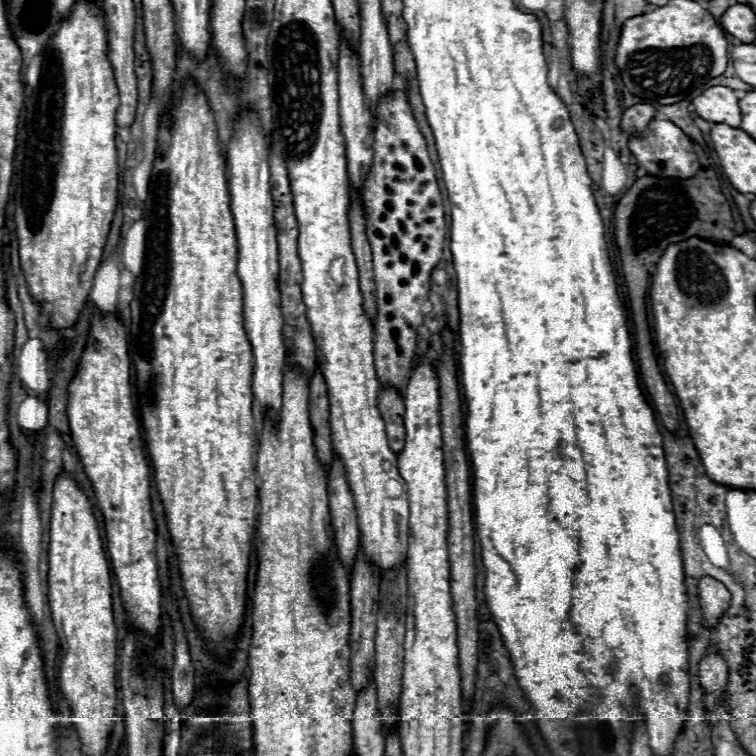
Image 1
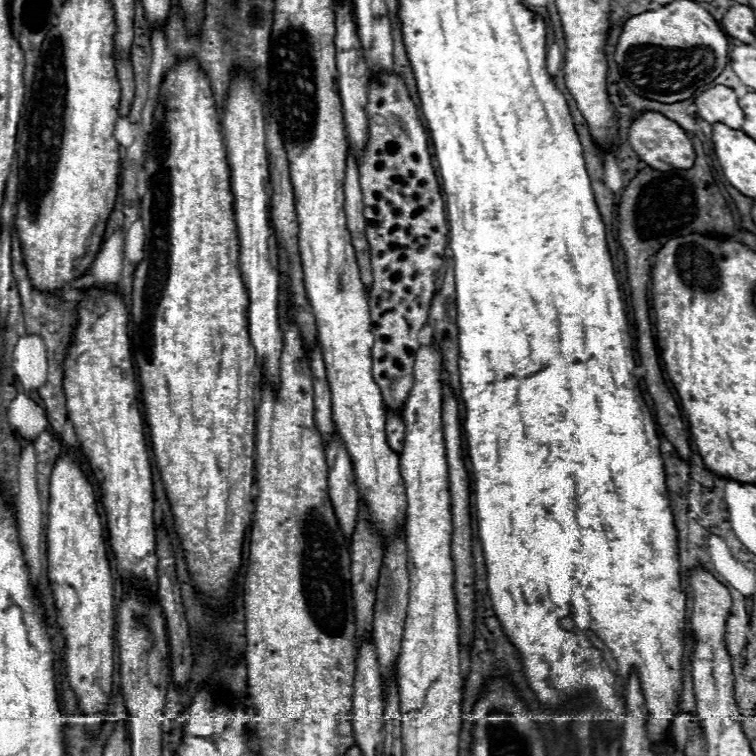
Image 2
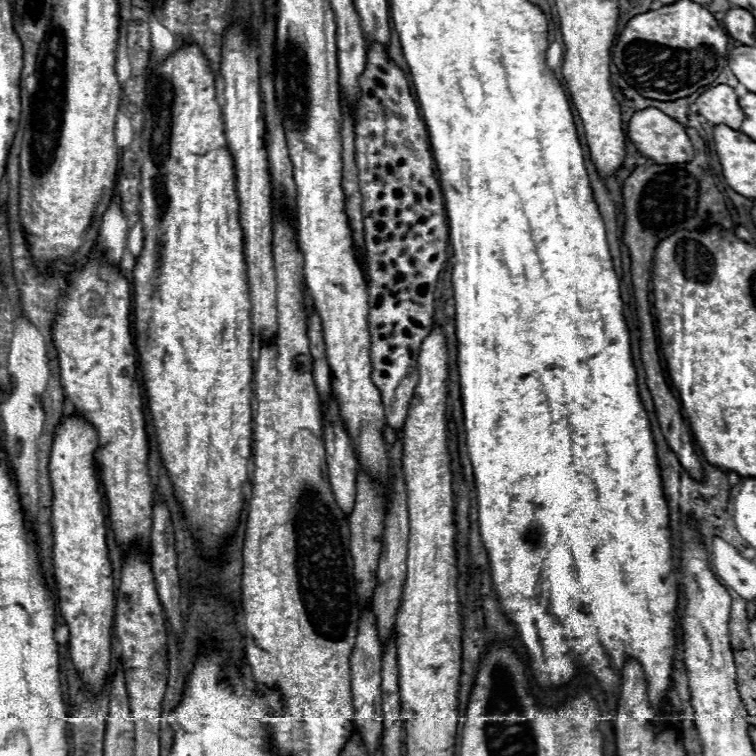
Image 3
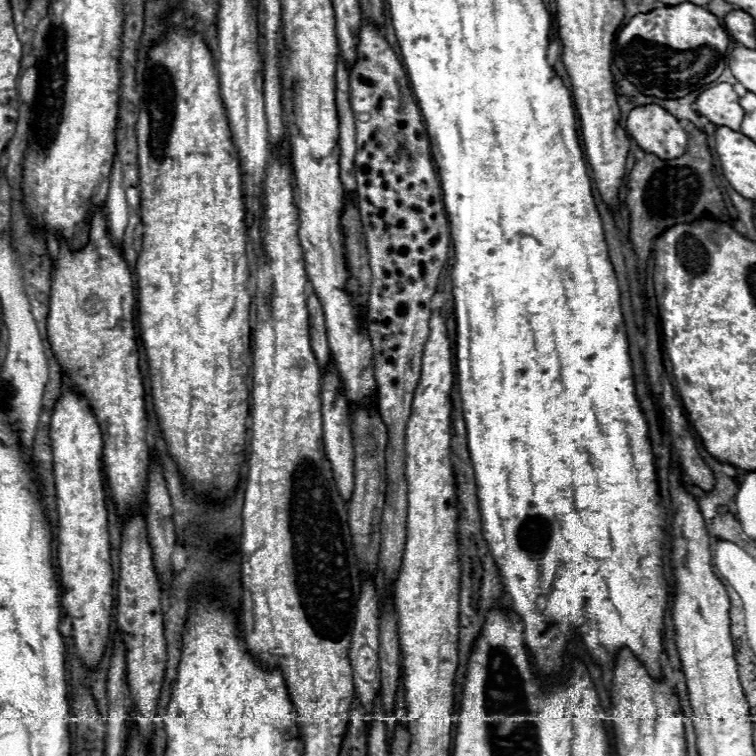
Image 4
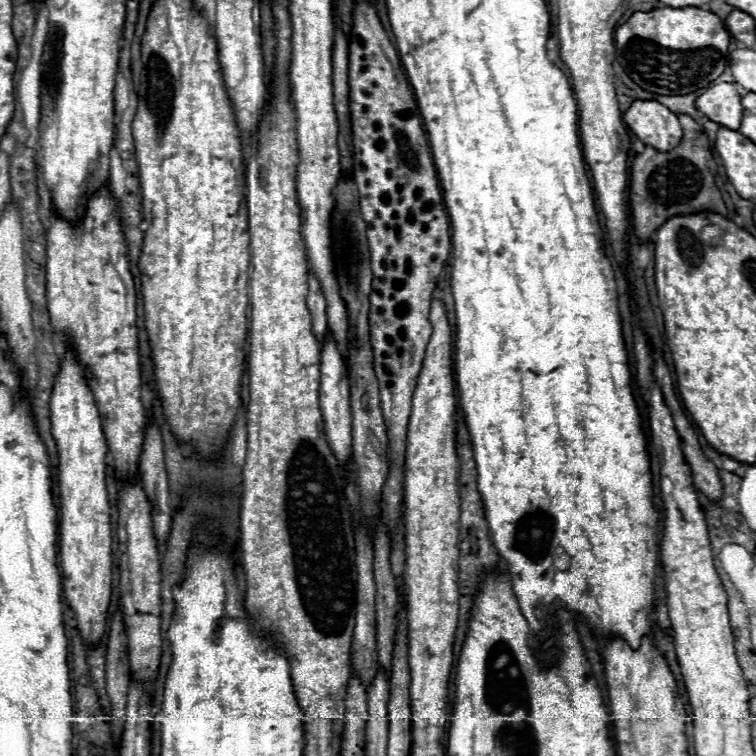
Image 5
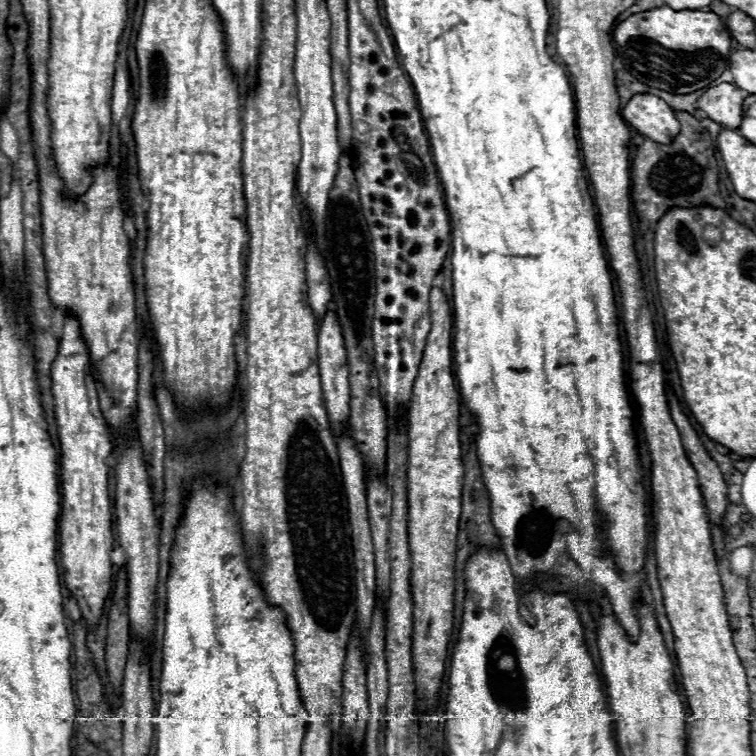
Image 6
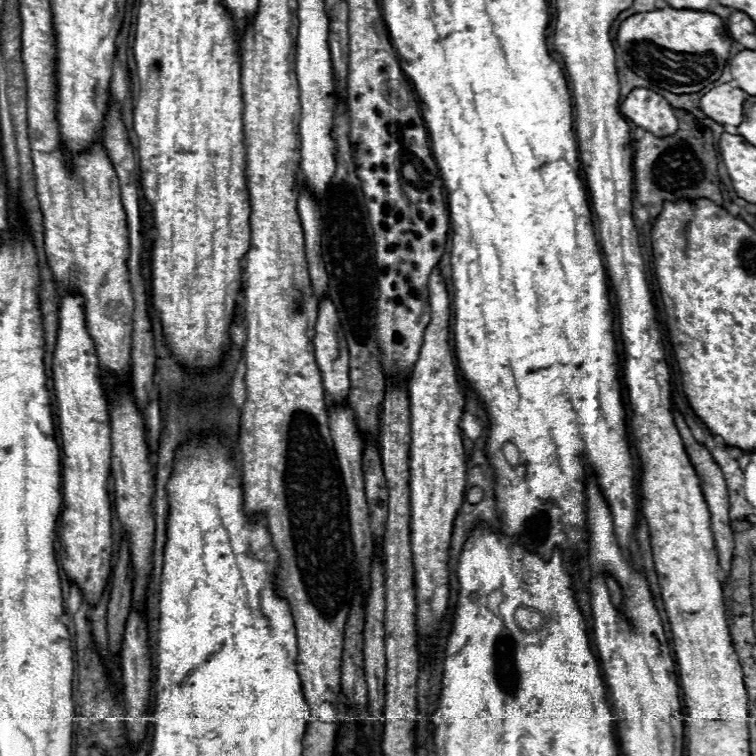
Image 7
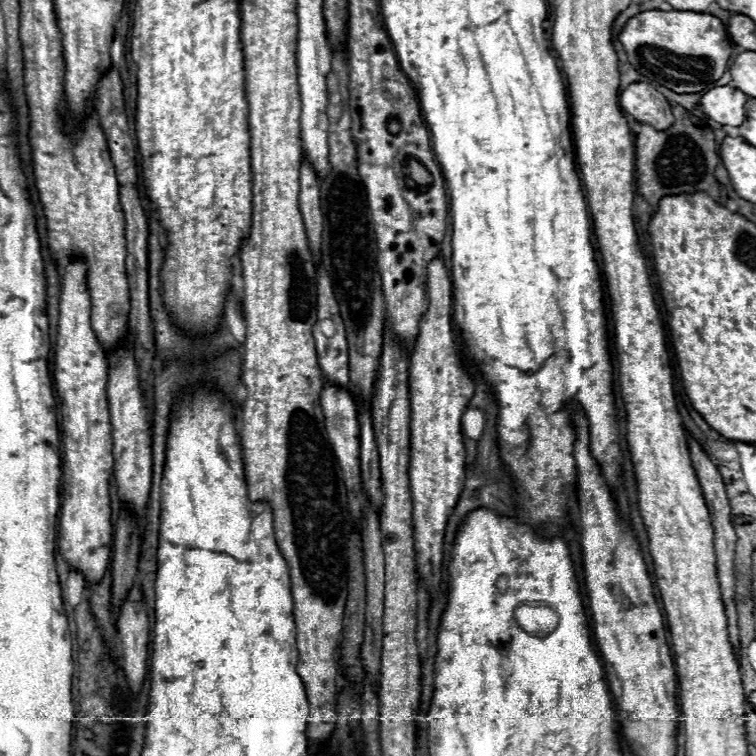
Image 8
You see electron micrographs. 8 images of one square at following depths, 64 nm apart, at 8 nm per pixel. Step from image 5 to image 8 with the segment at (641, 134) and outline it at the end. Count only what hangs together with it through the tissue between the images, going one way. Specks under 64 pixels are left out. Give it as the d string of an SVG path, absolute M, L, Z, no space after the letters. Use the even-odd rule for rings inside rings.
M646 82L630 84L624 90L620 94L620 108L636 122L650 124L656 130L668 130L674 124L668 100Z

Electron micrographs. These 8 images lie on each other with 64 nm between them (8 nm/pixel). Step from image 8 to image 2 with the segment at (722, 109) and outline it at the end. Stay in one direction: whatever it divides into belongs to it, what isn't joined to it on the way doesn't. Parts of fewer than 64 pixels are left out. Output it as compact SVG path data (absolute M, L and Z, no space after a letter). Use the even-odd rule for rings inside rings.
M714 86L702 92L696 100L696 114L706 122L726 122L726 126L742 126L744 112L738 106L738 96L728 86Z

